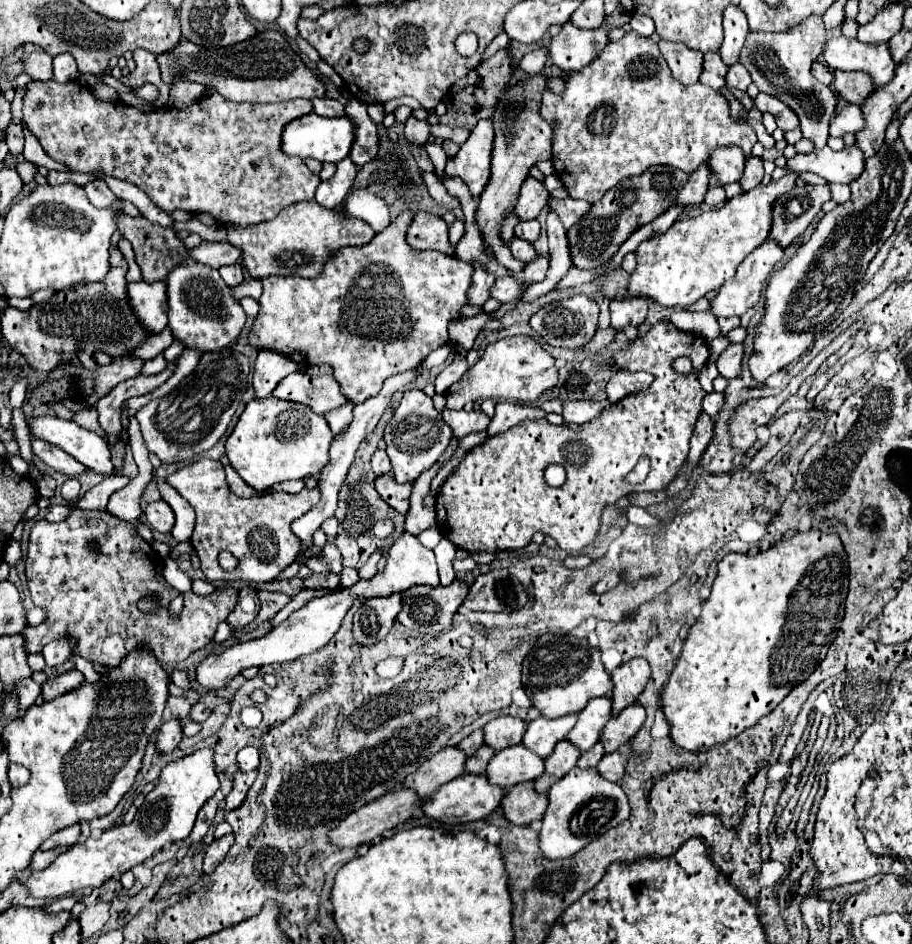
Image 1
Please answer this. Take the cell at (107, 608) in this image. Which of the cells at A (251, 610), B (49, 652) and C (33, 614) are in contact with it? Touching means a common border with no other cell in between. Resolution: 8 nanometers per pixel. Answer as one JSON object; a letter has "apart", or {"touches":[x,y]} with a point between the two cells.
{"A":{"touches":[234,605]},"B":{"touches":[59,638]},"C":{"touches":[44,619]}}

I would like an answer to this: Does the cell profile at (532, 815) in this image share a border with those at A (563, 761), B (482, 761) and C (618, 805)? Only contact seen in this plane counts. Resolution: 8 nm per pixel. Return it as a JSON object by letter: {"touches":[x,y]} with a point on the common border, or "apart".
{"A":{"touches":[536,790]},"B":"apart","C":{"touches":[546,807]}}

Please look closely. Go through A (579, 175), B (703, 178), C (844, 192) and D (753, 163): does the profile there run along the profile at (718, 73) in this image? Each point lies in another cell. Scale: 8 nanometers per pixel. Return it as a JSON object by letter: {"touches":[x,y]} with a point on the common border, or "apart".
{"A":{"touches":[709,86]},"B":"apart","C":"apart","D":"apart"}

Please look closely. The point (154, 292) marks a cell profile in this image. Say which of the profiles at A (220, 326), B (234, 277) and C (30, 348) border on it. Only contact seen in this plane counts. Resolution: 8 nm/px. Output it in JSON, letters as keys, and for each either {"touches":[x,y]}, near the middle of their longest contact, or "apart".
{"A":{"touches":[166,302]},"B":"apart","C":{"touches":[133,310]}}

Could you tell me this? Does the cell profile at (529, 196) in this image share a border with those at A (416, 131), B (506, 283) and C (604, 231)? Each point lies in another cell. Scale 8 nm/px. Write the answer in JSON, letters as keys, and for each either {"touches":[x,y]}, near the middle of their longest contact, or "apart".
{"A":"apart","B":"apart","C":"apart"}

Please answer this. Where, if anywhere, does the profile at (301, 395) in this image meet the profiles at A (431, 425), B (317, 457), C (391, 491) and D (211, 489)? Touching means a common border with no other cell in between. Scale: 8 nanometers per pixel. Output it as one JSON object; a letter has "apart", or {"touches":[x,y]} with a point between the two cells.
{"A":"apart","B":{"touches":[299,403]},"C":"apart","D":"apart"}

